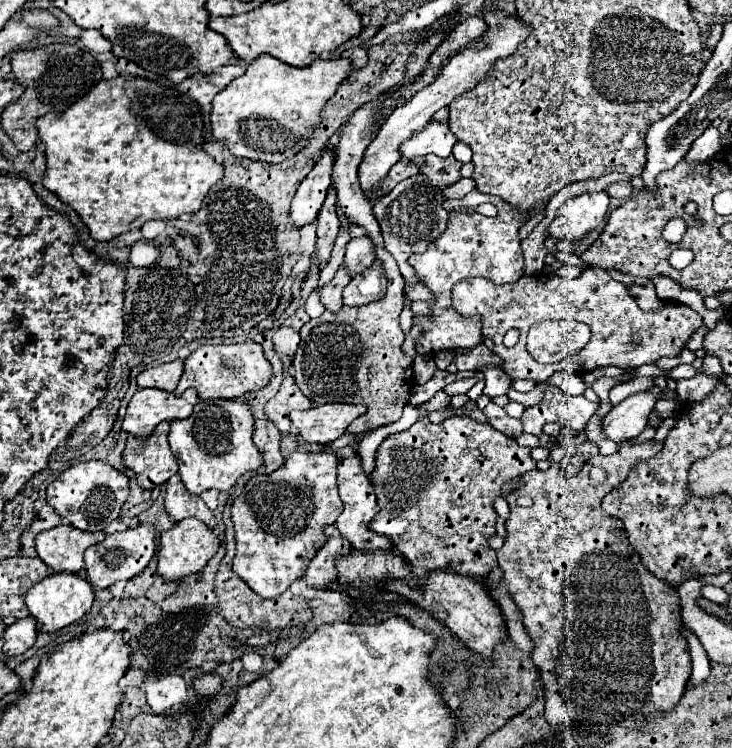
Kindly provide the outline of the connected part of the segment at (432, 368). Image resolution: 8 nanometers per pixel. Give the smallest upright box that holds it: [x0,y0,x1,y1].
[413,354,437,384]

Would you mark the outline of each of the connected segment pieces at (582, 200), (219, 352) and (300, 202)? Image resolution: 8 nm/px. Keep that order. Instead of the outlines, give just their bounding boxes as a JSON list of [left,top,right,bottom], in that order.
[[549,192,609,240],[175,342,271,400],[291,144,333,228]]

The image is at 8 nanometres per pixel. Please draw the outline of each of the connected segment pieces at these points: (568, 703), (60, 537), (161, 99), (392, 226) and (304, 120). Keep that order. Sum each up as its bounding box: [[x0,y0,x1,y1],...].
[[497,440,691,728],[35,524,105,572],[37,76,223,240],[373,174,447,280],[211,54,351,164]]

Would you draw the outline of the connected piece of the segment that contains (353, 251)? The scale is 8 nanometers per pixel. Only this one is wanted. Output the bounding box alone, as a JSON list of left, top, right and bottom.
[345,236,375,276]

